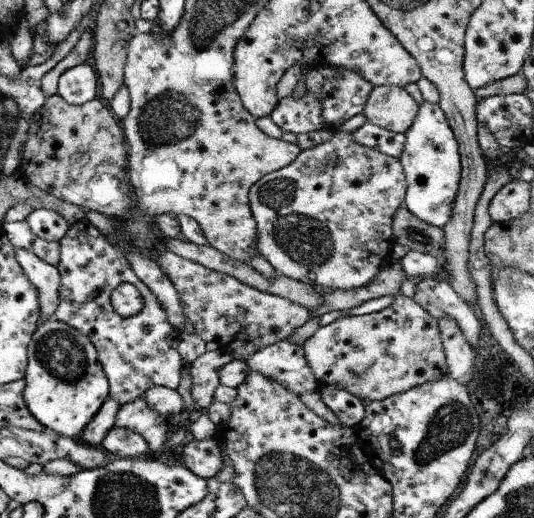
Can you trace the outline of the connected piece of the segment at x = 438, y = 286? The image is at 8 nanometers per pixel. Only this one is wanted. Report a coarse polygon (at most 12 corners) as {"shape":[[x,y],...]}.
{"shape":[[421,278],[411,299],[435,321],[451,318],[471,349],[480,321],[446,280]]}

